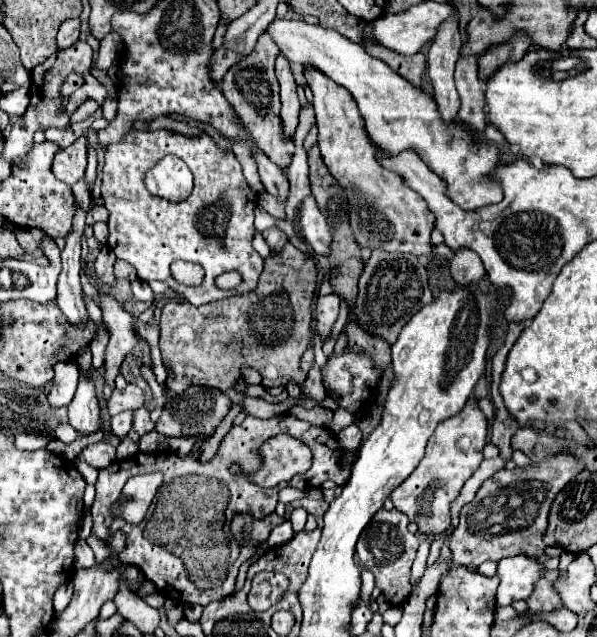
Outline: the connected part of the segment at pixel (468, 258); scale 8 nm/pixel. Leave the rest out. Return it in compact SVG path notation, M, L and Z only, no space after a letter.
M457 250L449 262L449 272L459 286L479 284L479 280L485 276L483 262L479 262L479 256L471 250Z

